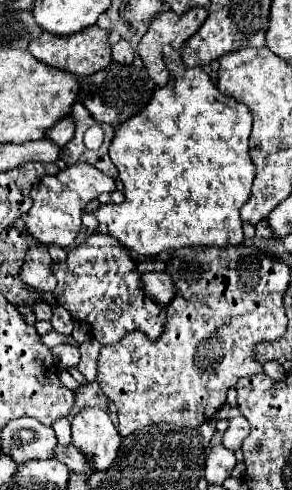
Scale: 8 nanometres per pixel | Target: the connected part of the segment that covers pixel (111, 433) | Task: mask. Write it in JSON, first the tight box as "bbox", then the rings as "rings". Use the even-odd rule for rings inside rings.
{"bbox":[71,408,121,470],"rings":[[[83,408],[71,422],[73,446],[91,456],[97,470],[109,468],[117,458],[121,436],[103,408]]]}

